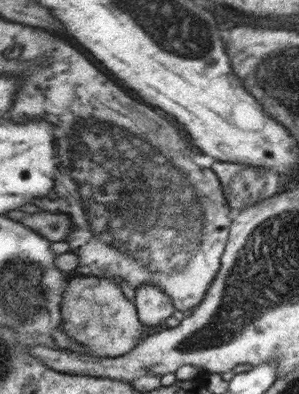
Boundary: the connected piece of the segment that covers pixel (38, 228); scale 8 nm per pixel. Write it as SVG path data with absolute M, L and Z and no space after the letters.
M43 211L36 214L27 214L20 222L30 230L37 232L51 243L67 241L70 235L70 219L65 214Z

